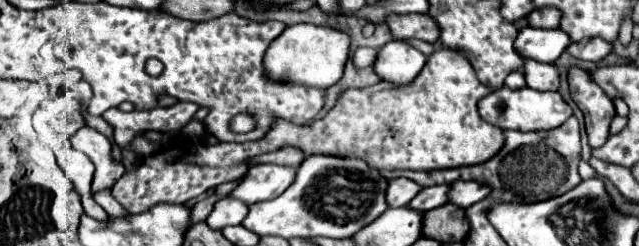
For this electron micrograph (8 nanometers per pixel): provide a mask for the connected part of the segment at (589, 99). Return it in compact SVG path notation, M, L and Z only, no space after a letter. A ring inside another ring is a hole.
M581 67L569 69L569 89L573 91L571 99L585 113L585 127L589 135L591 149L601 147L609 139L611 119L617 115L613 99L605 95L605 91L593 83L589 71Z

